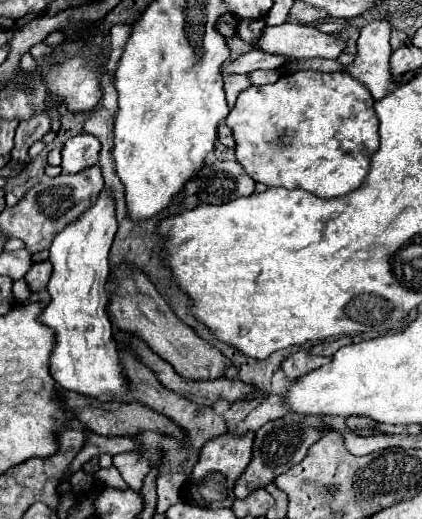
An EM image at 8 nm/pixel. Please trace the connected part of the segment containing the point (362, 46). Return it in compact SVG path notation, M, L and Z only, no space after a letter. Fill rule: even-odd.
M377 17L361 29L357 39L357 59L349 65L353 77L363 81L371 91L375 101L381 101L395 89L389 57L391 57L391 37L393 25L387 17Z

